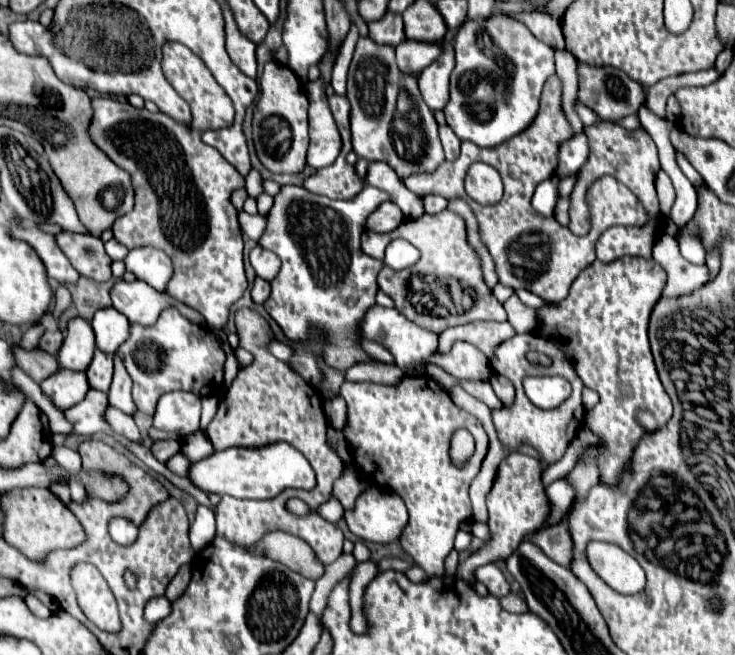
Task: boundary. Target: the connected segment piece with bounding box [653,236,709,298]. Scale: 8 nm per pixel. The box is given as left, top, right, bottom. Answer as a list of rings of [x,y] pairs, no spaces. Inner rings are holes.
[[[661,236],[653,246],[653,258],[667,270],[671,280],[667,282],[663,296],[683,296],[699,288],[701,284],[709,282],[709,268],[707,264],[697,266],[687,262],[679,254],[679,244],[671,236]]]

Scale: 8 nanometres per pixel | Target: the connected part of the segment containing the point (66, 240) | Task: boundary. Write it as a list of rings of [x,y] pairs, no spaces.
[[[61,232],[57,234],[57,244],[81,276],[95,282],[111,278],[111,258],[105,254],[101,238]]]

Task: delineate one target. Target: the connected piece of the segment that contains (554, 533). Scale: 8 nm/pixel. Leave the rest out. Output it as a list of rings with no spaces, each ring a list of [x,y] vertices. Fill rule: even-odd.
[[[563,518],[557,526],[547,528],[545,532],[535,532],[527,540],[537,544],[557,564],[569,568],[569,564],[571,564],[571,538],[567,532],[567,518]]]

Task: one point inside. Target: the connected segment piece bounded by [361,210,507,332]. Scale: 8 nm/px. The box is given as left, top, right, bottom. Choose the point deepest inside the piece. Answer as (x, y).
(446, 259)

